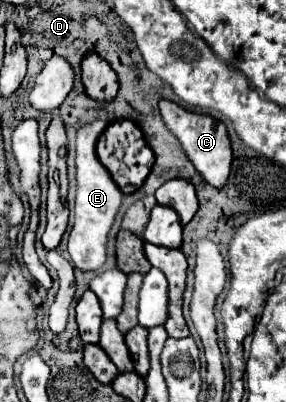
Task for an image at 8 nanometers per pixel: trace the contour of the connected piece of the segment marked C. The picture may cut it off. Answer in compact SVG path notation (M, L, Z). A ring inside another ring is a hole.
M161 101L159 109L161 109L161 117L163 117L167 129L179 139L183 151L187 153L187 157L195 165L195 169L203 175L203 179L209 185L223 189L227 185L227 177L231 171L231 143L229 143L225 125L219 121L213 121L207 115L189 113L171 101Z

